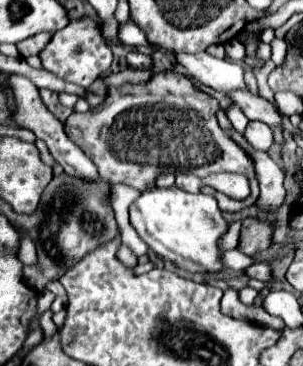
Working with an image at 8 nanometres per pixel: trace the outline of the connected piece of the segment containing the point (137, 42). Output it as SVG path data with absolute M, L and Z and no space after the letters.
M133 19L125 21L125 23L119 23L119 33L117 37L121 39L121 43L125 43L127 47L141 47L141 45L147 45L151 47L149 43L145 43L145 33L137 27L137 23Z

